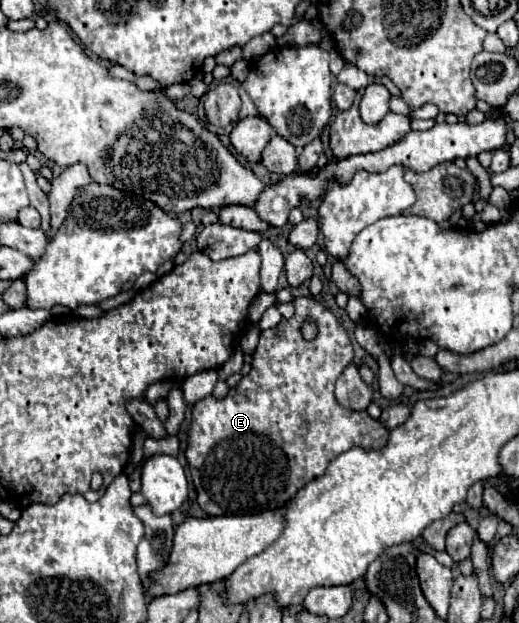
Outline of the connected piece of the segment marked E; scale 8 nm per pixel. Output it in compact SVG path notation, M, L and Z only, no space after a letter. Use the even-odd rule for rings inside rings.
M296 297L294 305L296 315L292 319L282 319L276 327L260 333L256 353L252 355L252 375L242 377L238 385L230 387L224 399L208 395L192 407L186 461L188 467L200 469L190 471L190 475L198 493L196 501L208 515L254 515L276 509L288 503L306 483L324 475L328 463L340 453L352 449L354 445L364 449L380 449L388 441L389 431L380 421L372 419L366 411L342 407L334 397L334 383L354 357L352 343L344 327L316 299ZM304 321L314 321L318 325L316 339L306 341L302 337L300 329Z

